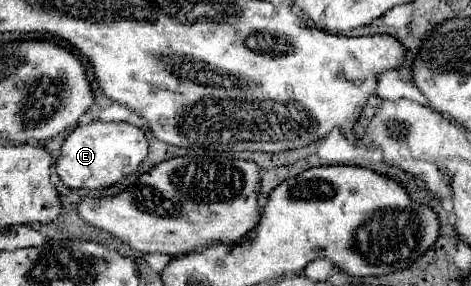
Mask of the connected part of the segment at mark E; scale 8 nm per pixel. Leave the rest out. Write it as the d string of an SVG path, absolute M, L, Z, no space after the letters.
M102 122L78 124L62 144L60 158L56 160L56 172L68 188L104 188L120 182L124 176L136 172L138 164L148 154L148 140L142 128L126 122Z

